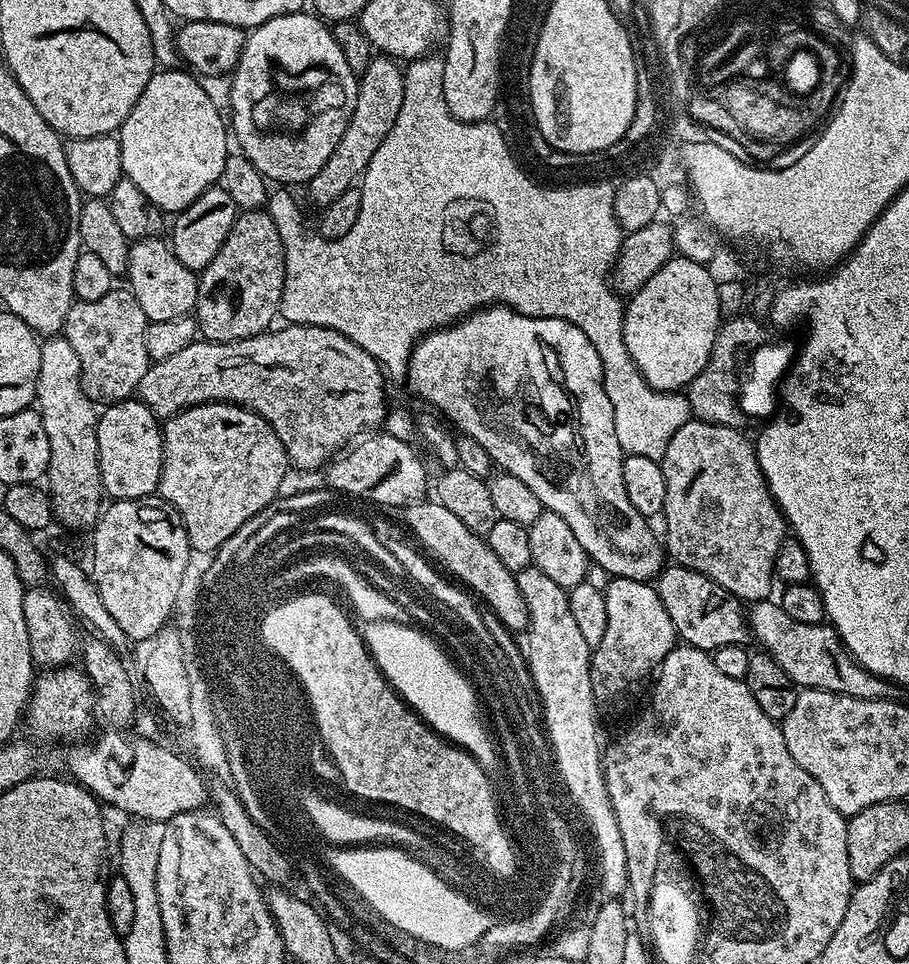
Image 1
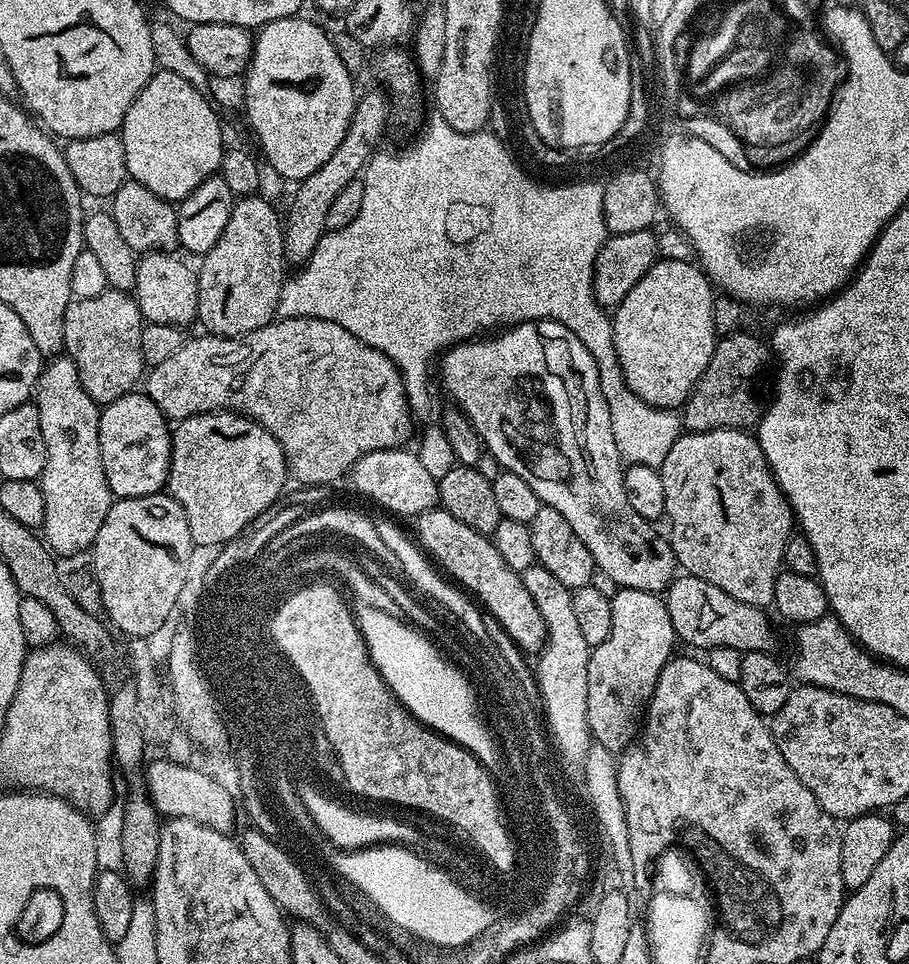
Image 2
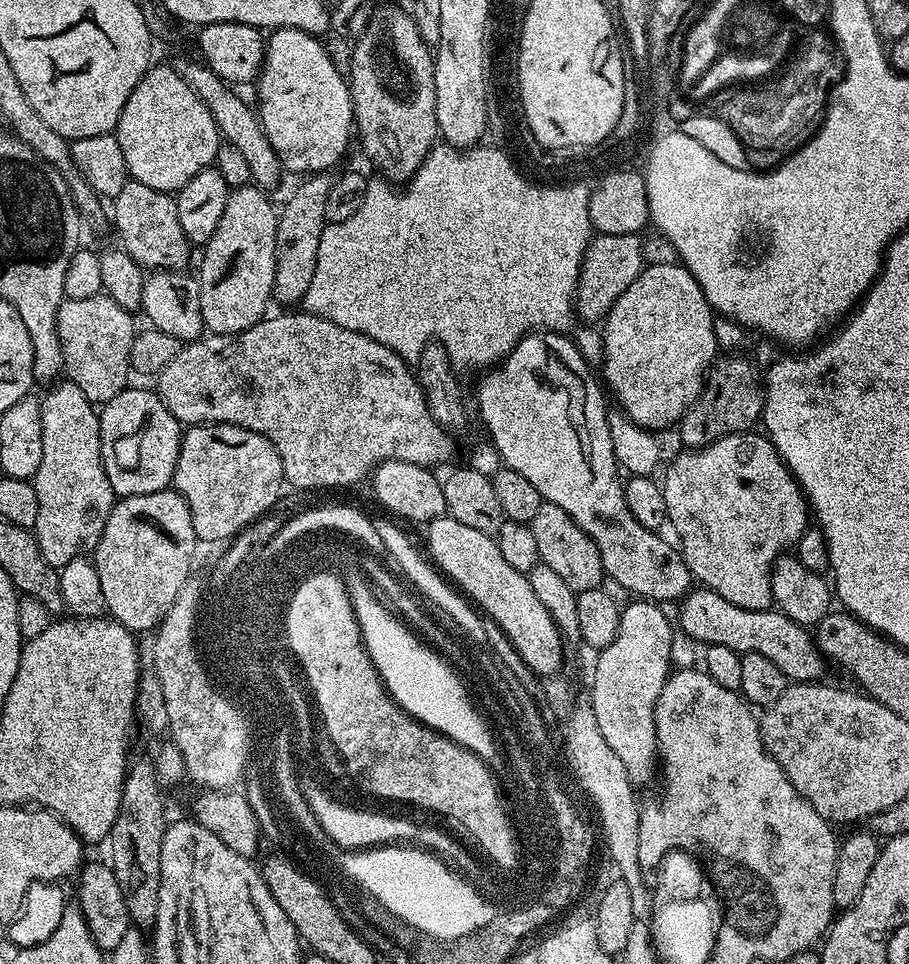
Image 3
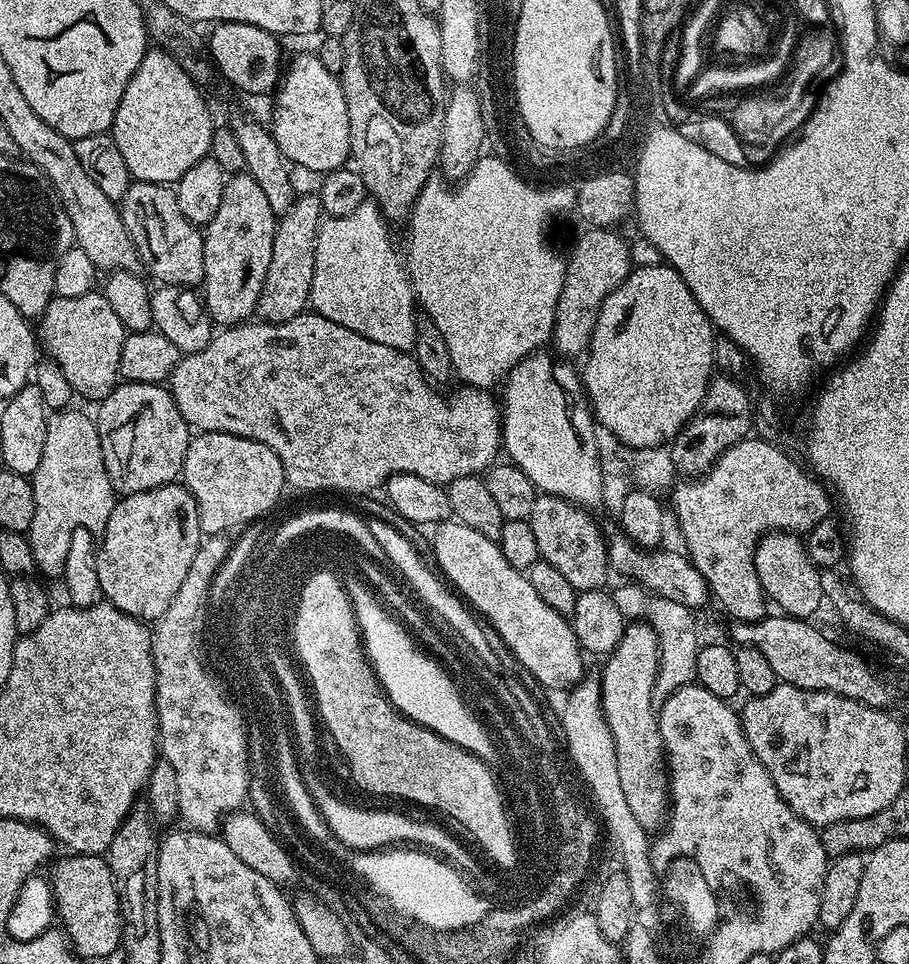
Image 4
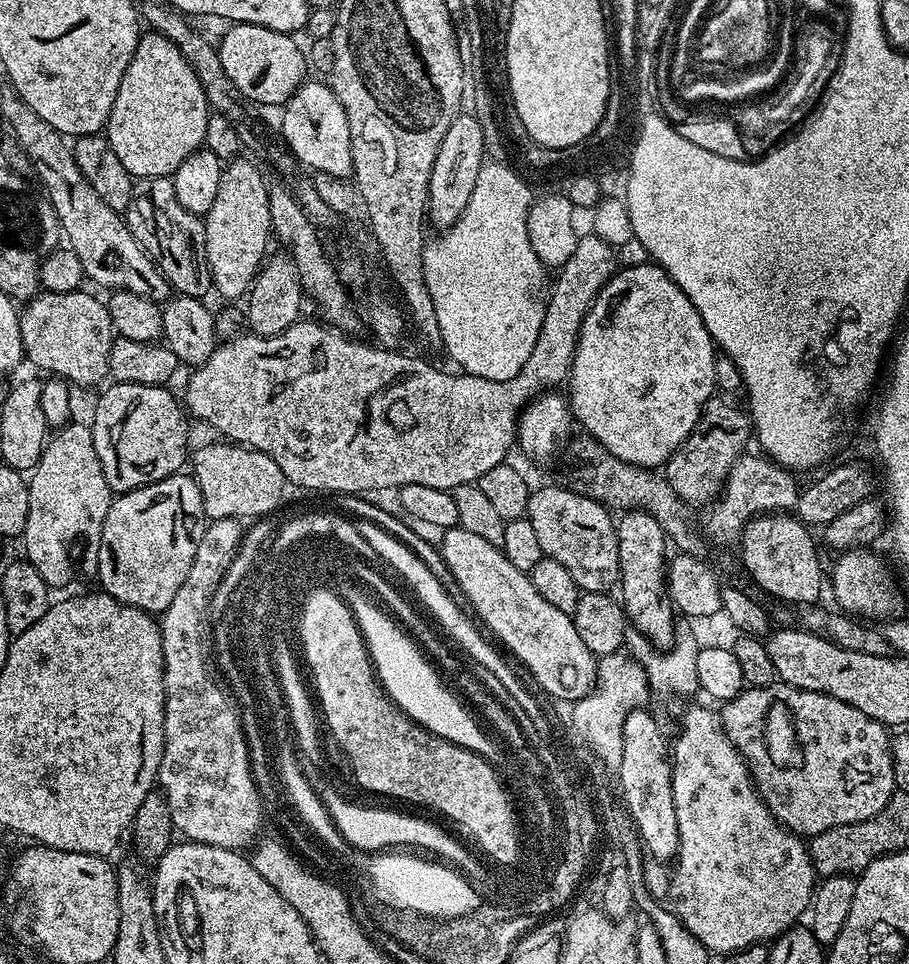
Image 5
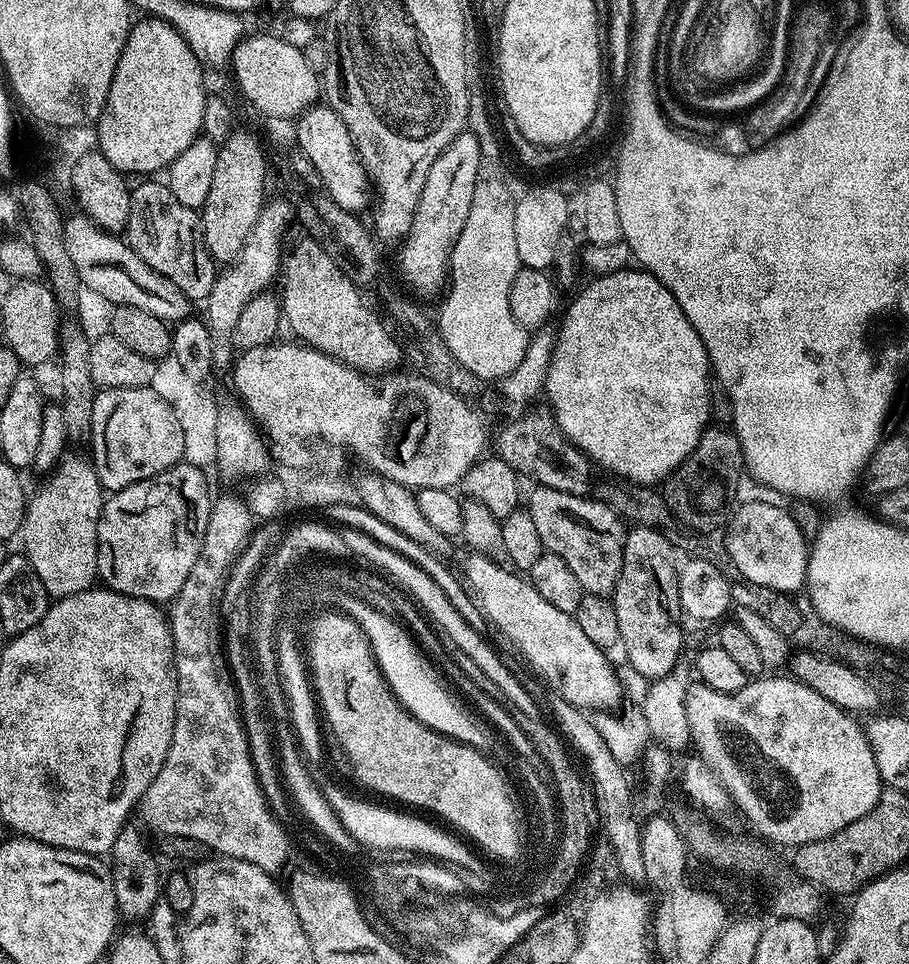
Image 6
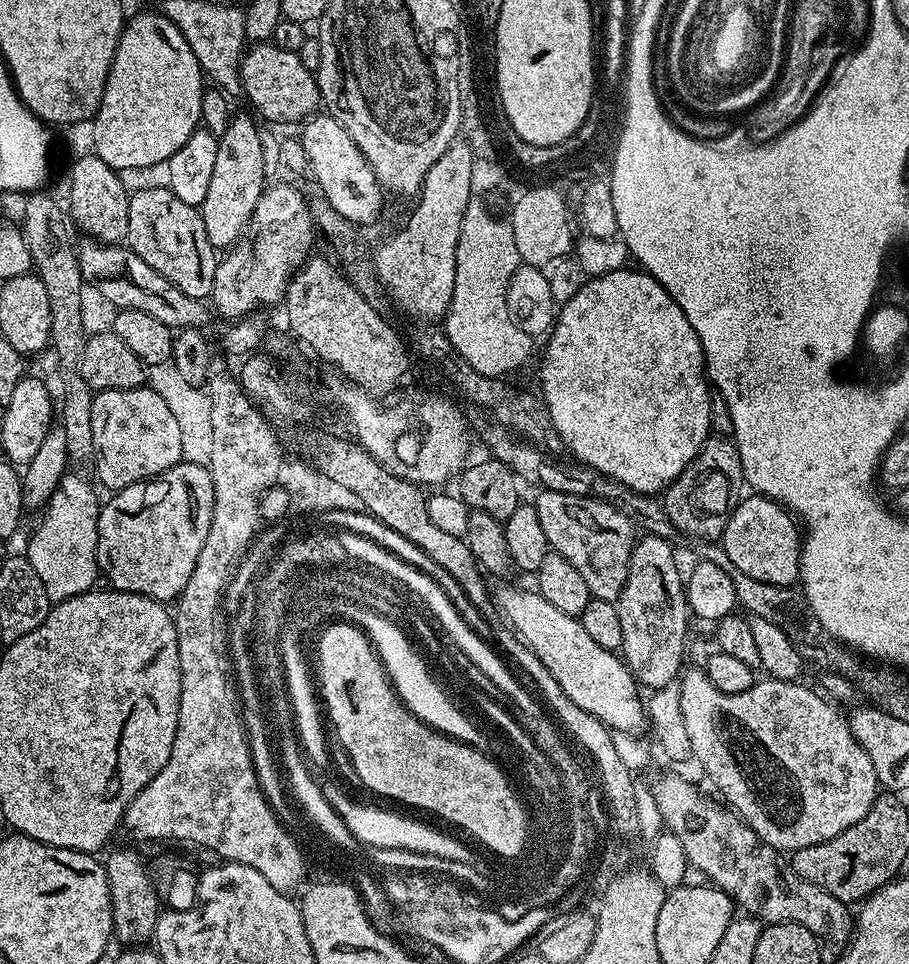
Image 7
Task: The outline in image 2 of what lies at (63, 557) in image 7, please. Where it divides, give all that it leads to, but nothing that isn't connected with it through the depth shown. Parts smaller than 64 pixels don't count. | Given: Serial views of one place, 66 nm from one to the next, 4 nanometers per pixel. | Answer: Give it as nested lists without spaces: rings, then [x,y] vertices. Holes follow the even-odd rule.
[[[66,354],[51,357],[41,367],[34,403],[46,442],[46,466],[38,481],[44,503],[42,539],[60,558],[87,553],[114,503],[102,466],[101,409],[86,394],[78,378],[78,366]]]

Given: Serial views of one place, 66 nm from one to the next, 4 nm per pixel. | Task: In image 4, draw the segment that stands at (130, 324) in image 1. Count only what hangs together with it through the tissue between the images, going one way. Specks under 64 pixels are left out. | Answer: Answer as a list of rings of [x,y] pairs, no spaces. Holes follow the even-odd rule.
[[[93,290],[81,296],[53,295],[46,310],[38,317],[38,344],[46,351],[47,359],[59,366],[66,374],[73,393],[77,397],[85,396],[88,400],[99,402],[105,400],[121,379],[120,359],[122,342],[126,329],[118,314],[106,302],[103,291]]]

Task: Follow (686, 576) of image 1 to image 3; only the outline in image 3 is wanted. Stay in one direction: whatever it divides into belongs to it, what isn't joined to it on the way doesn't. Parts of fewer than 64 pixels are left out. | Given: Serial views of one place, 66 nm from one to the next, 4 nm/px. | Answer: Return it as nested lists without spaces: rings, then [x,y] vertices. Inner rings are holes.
[[[696,586],[679,601],[680,628],[700,646],[717,644],[730,646],[730,650],[738,653],[753,652],[762,654],[782,670],[792,682],[816,682],[826,669],[824,655],[816,645],[813,633],[803,624],[795,624],[779,610],[759,612],[758,610],[742,610],[742,606],[734,606],[734,602],[726,602],[722,594],[703,586]]]

